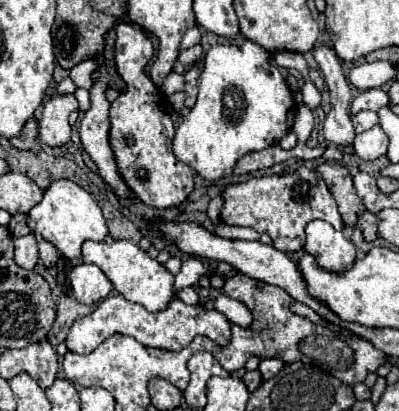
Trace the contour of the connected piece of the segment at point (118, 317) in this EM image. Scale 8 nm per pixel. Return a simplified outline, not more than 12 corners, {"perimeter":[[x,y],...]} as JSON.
{"perimeter":[[109,296],[71,326],[71,352],[115,334],[147,348],[187,348],[207,336],[225,348],[231,322],[209,306],[173,300],[149,312]]}

